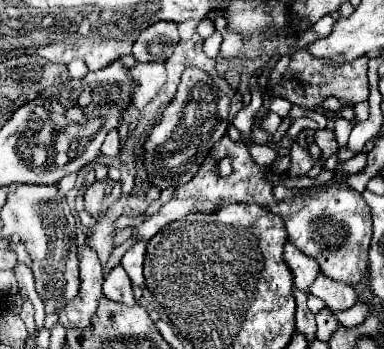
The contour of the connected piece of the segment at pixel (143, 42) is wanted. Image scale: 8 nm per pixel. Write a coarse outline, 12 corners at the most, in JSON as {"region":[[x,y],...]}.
{"region":[[159,21],[133,45],[137,61],[167,61],[177,23]]}

